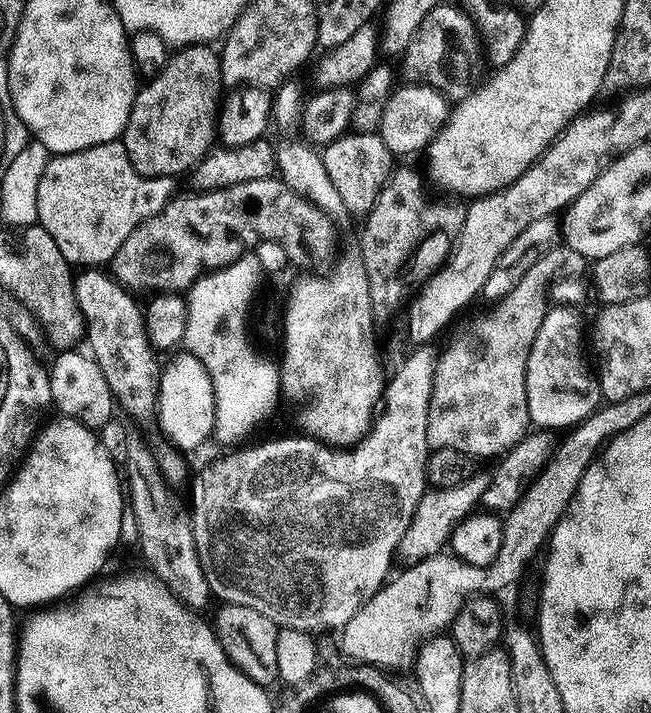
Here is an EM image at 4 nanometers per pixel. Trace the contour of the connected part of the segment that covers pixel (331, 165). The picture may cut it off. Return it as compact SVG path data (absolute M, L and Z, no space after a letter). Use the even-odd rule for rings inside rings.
M353 131L323 145L322 155L326 174L330 174L334 190L338 190L342 202L346 202L346 210L353 217L367 217L368 211L372 209L372 203L376 201L382 186L388 181L388 175L392 173L393 153L381 142L379 135Z

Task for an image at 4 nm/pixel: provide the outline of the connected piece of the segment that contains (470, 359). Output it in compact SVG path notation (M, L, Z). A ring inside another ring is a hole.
M490 320L478 323L466 342L450 347L437 361L429 417L427 418L427 444L433 448L446 448L466 453L469 457L497 457L512 448L527 433L531 420L526 404L526 362L533 348L533 335L523 325L498 325Z

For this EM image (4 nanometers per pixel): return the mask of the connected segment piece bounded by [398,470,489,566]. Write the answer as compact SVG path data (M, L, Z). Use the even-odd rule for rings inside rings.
M476 470L458 486L437 488L425 494L420 499L414 518L410 518L410 526L406 526L406 534L402 534L402 542L398 549L399 559L401 561L404 559L403 563L409 566L440 554L443 547L441 545L452 540L458 525L469 515L467 512L480 504L482 493L486 491L488 485L488 478L487 471Z

